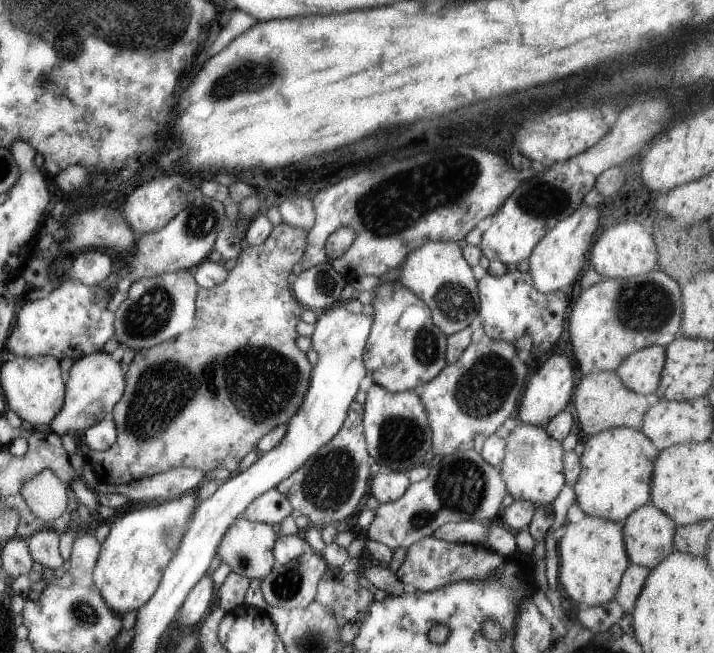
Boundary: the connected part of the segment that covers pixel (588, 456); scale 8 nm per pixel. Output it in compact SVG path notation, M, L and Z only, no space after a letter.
M612 427L587 436L583 440L581 471L573 484L576 503L586 515L623 523L634 510L651 500L650 481L659 450L641 430L632 427Z

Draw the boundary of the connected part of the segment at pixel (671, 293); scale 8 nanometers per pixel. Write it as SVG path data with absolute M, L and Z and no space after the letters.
M658 269L622 280L604 278L584 290L567 316L570 342L582 376L600 371L615 371L625 358L641 348L650 345L667 347L681 329L682 305L678 283Z

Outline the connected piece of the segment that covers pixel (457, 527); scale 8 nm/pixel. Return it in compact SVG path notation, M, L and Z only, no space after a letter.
M463 520L440 525L431 535L438 540L454 544L481 544L489 531L490 523L477 520Z

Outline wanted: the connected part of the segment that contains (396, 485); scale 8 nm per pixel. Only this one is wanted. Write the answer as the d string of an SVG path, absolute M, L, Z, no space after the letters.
M383 469L372 477L370 492L380 504L392 502L406 492L409 484L407 472Z

